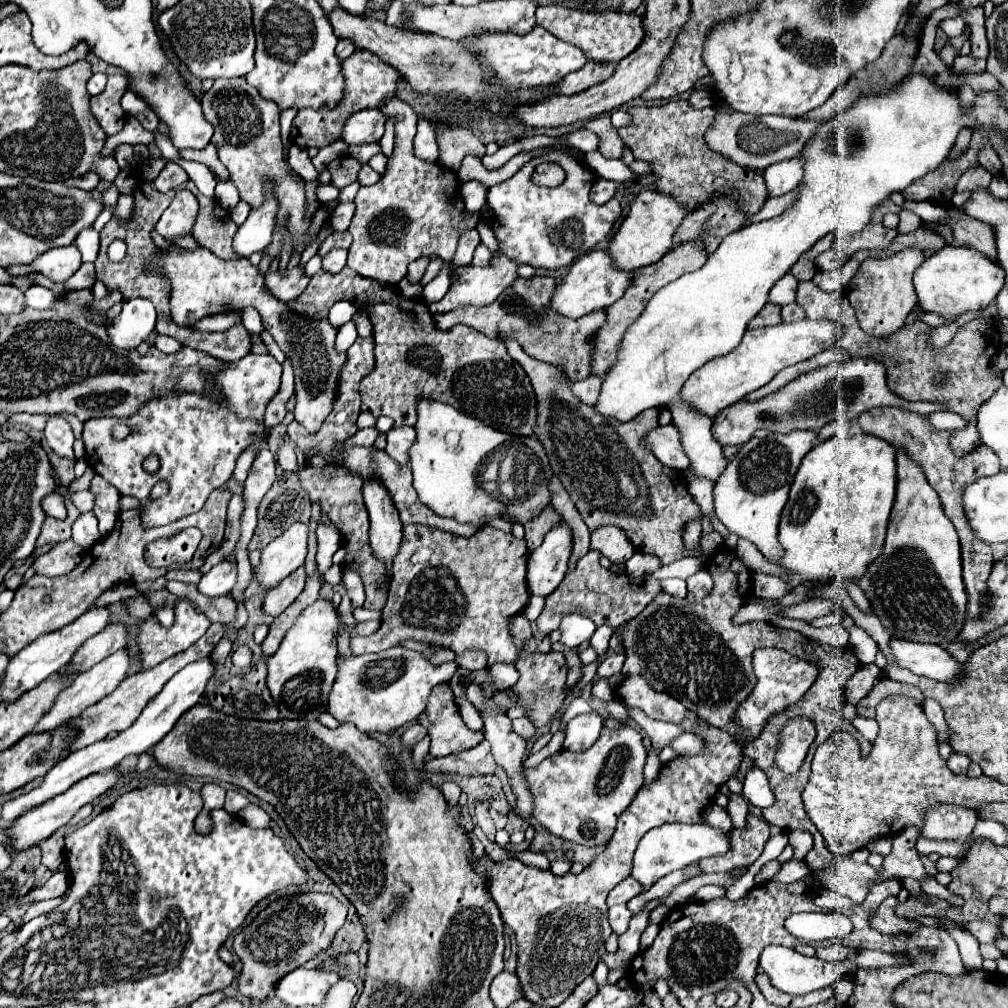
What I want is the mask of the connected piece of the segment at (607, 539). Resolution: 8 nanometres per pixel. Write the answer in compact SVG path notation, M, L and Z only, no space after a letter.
M599 527L591 533L591 549L601 551L607 559L615 563L625 563L635 547L619 527Z

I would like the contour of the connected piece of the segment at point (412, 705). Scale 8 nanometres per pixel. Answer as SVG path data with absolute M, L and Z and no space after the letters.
M393 647L371 655L351 655L339 661L337 679L329 695L329 713L341 723L353 723L363 733L393 733L425 711L433 687L449 681L455 667L455 663L435 667L417 651L405 647Z

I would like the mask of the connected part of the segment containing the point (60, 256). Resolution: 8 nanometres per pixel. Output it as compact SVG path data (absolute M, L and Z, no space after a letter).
M67 245L67 247L49 249L45 255L29 263L29 267L7 267L7 271L11 275L27 275L31 271L39 271L55 283L65 283L71 275L75 275L81 263L83 261L81 261L81 253L77 251L77 247Z

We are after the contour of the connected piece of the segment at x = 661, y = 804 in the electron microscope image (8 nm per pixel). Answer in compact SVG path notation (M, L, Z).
M697 727L695 733L705 739L707 749L695 757L677 757L677 759L669 761L661 769L655 783L651 783L649 787L641 787L641 791L635 795L631 805L619 817L617 831L611 837L611 841L607 843L605 851L601 855L597 855L597 859L589 867L583 869L583 873L579 873L579 875L567 873L563 877L557 877L551 871L527 867L517 859L507 859L505 863L495 863L485 855L471 859L471 861L475 861L475 863L471 863L473 869L485 877L485 887L487 887L491 899L497 903L503 923L507 927L511 927L517 937L517 945L519 945L517 977L521 981L525 999L529 999L533 1005L559 1007L559 1003L565 1001L573 993L573 989L579 983L583 983L597 967L597 963L605 951L605 941L611 935L605 899L607 899L609 891L631 873L631 859L633 859L633 851L635 851L639 839L649 829L659 827L663 823L673 823L673 821L675 823L699 823L701 809L707 807L713 801L719 787L731 775L737 773L737 767L743 757L743 753L741 753L743 743L739 743L735 737L731 737L729 733L725 733L717 727Z

